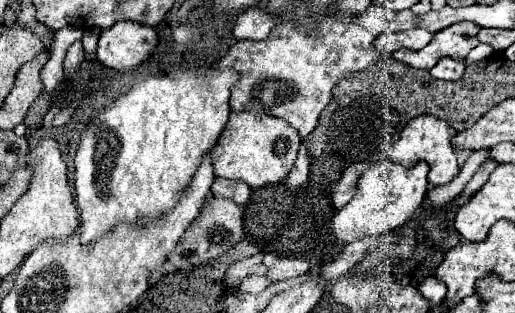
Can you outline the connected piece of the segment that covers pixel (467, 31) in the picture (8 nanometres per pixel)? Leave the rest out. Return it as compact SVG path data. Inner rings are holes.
M464 22L452 24L452 28L444 28L444 32L436 32L432 42L420 52L400 48L392 54L392 58L410 68L430 70L444 56L450 56L454 60L464 60L468 52L478 46L476 34L478 28L474 24L464 24Z

